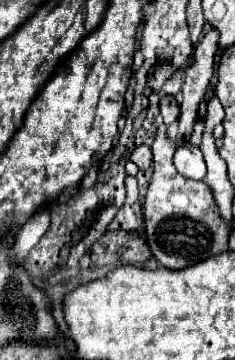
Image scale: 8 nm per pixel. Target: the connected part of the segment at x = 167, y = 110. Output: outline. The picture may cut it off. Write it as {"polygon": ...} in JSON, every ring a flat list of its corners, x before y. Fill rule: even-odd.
{"polygon":[[165,94,165,96,161,98,159,108,161,108,161,116,163,116,163,120,165,120,167,126,179,118,179,104,177,104,177,100,175,100,173,96,167,96,167,94]]}

